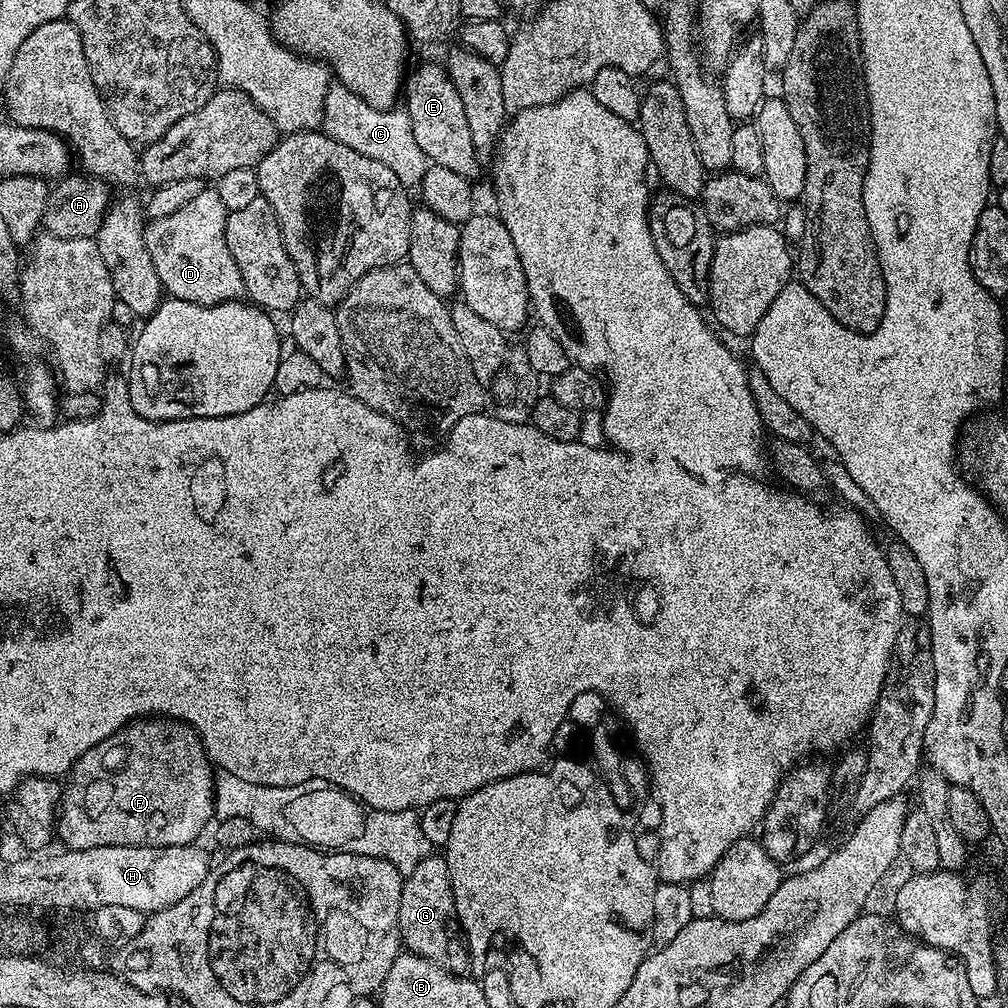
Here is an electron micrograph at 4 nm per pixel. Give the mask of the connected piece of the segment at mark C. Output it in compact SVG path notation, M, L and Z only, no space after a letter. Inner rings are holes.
M332 82L326 90L322 130L330 138L342 142L342 146L350 146L350 150L358 150L358 154L366 154L366 158L374 158L374 162L382 162L382 166L394 170L398 182L402 182L409 190L415 189L424 181L425 176L429 175L430 162L426 154L422 154L418 141L414 139L414 126L410 126L410 118L403 107L375 108L370 106L370 102L354 94L354 90L350 90L345 84Z

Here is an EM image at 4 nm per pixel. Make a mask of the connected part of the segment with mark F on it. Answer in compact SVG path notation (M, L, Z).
M141 718L120 728L110 738L98 742L86 754L72 765L70 775L62 788L62 795L58 805L58 840L64 844L65 849L90 850L98 846L126 846L127 848L169 848L170 846L182 846L183 844L196 844L199 836L203 834L204 827L211 825L216 810L216 777L214 765L208 758L204 749L204 743L200 741L200 735L189 724L183 724L180 720L171 718Z

